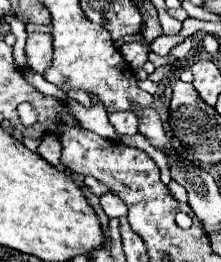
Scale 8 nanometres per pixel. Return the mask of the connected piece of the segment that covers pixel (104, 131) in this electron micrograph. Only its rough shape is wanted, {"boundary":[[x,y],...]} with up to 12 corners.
{"boundary":[[69,98],[65,103],[84,129],[122,141],[96,99],[90,109]]}

